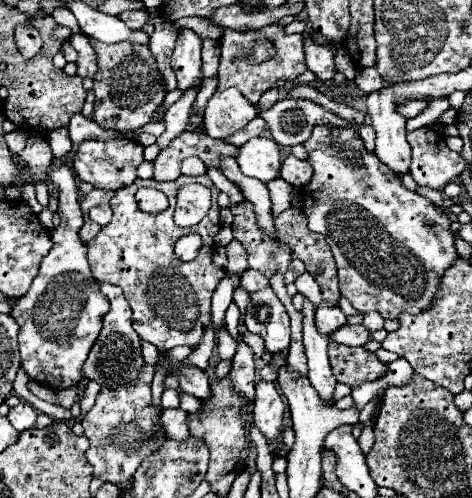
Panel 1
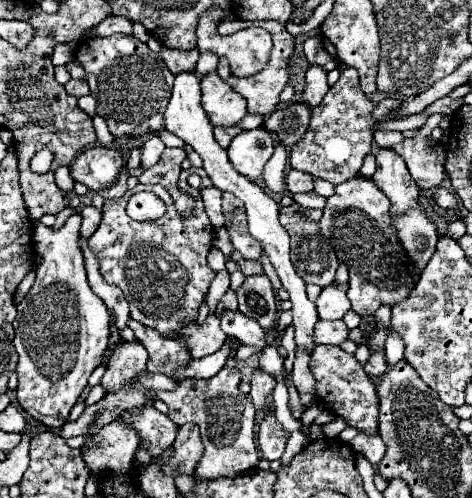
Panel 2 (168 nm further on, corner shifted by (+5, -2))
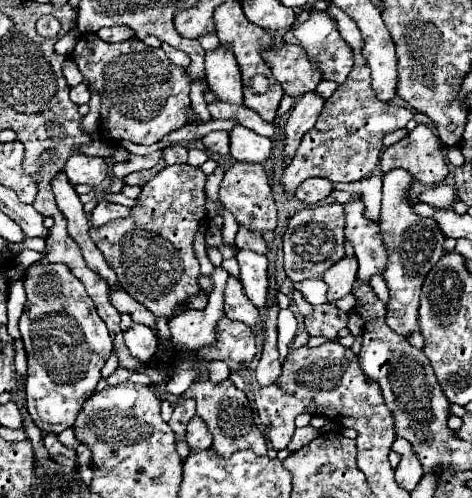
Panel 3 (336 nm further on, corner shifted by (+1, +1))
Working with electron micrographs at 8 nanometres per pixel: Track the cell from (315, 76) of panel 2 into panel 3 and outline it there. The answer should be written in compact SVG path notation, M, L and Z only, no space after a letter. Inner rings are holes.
M307 93L307 97L301 97L297 105L291 111L291 117L285 125L285 143L283 143L283 163L289 165L291 159L297 153L297 147L301 143L301 137L315 125L321 109L325 105L325 99L321 99L317 93Z

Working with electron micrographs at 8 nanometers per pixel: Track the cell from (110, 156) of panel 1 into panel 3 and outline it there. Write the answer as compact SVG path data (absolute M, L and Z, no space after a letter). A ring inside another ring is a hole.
M71 155L65 163L65 175L71 185L99 185L107 177L107 163L99 157L87 157L87 155Z

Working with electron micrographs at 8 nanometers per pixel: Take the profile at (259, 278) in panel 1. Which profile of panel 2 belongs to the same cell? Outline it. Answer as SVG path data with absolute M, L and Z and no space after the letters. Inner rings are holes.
M237 250L233 252L233 262L239 266L239 270L243 272L243 276L253 276L253 274L263 274L263 266L261 262L251 262L251 260L245 260Z

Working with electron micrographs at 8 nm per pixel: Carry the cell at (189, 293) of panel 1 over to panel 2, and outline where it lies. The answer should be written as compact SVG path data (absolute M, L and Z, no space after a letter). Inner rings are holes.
M192 167L181 171L179 188L188 191L188 194L195 196L197 200L195 214L189 216L187 220L181 220L181 216L175 212L169 192L163 186L137 184L133 190L127 190L121 198L105 200L103 220L95 230L95 234L87 240L91 252L99 260L101 276L109 284L115 284L123 290L131 308L131 318L141 322L143 326L155 328L161 336L173 340L177 338L177 332L181 328L197 320L199 306L203 304L207 288L215 278L215 272L207 266L207 252L213 246L213 226L209 222L201 198L203 188L207 186L211 186L211 178L203 168ZM192 173L201 176L203 180L201 188L193 188L189 185L187 180ZM141 190L151 190L165 202L167 212L163 218L137 222L127 216L125 204L129 196Z

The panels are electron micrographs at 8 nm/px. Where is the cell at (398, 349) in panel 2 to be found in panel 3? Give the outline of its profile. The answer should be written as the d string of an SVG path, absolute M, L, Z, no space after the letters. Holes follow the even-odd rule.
M393 169L391 173L383 175L383 207L381 207L381 221L379 221L379 233L383 247L387 249L387 265L383 271L383 279L389 289L389 303L387 303L387 325L407 337L407 341L423 349L425 341L421 335L421 327L417 321L417 309L419 309L419 295L425 275L431 271L431 267L443 257L443 233L435 229L435 221L427 221L423 217L415 217L411 213L411 203L407 201L407 191L413 177L403 169Z

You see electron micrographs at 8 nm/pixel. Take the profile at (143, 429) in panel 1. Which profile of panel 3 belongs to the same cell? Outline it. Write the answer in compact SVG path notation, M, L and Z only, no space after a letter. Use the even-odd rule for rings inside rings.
M133 323L127 331L123 331L123 335L129 353L137 359L151 359L151 355L157 351L157 337L153 329L141 323Z

